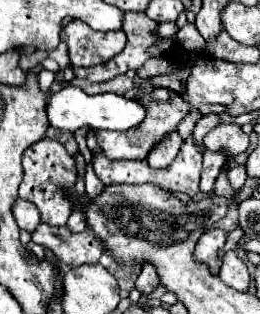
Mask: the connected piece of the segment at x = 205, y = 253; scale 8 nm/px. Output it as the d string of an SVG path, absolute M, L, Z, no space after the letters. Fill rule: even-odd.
M216 228L216 230L208 230L200 236L198 244L196 244L196 252L194 252L194 258L200 260L200 262L206 262L210 266L210 270L214 274L220 272L220 266L222 266L222 258L224 258L224 242L226 242L226 232Z

